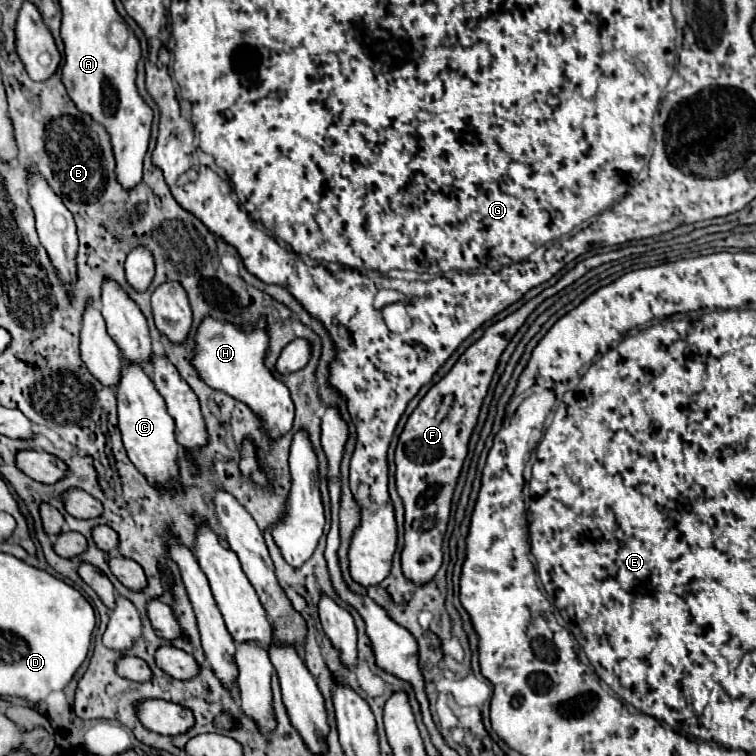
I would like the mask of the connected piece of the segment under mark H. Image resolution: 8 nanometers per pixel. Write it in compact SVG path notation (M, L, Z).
M205 316L195 332L195 354L191 366L207 386L247 404L257 416L261 416L267 434L271 438L279 438L293 426L293 402L289 388L265 366L267 350L267 316L259 316L259 320L253 324L253 330L245 330L227 320Z

